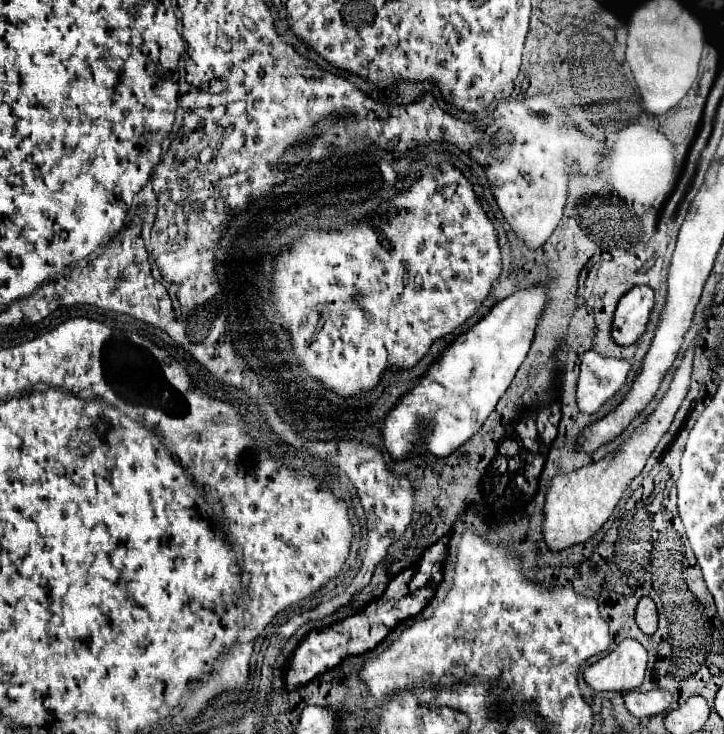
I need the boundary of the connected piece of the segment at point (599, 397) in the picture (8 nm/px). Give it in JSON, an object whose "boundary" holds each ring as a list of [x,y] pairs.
{"boundary":[[[587,351],[577,381],[577,405],[583,413],[597,413],[625,385],[631,361]]]}

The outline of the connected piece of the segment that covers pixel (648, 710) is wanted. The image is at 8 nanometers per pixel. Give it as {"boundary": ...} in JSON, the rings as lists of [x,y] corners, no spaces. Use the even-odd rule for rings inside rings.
{"boundary":[[[651,689],[645,693],[631,691],[625,695],[625,705],[635,717],[651,717],[665,713],[671,707],[671,693],[663,689]]]}

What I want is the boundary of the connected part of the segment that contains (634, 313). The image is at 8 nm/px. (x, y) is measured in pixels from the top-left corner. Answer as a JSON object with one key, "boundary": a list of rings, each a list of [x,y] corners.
{"boundary":[[[635,285],[631,291],[627,291],[621,297],[613,319],[615,343],[631,345],[645,333],[649,315],[655,305],[653,295],[655,293],[649,285]]]}

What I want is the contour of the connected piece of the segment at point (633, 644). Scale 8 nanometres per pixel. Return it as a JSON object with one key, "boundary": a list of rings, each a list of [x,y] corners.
{"boundary":[[[623,639],[601,661],[585,669],[585,681],[595,691],[631,691],[643,683],[647,651],[635,639]]]}

